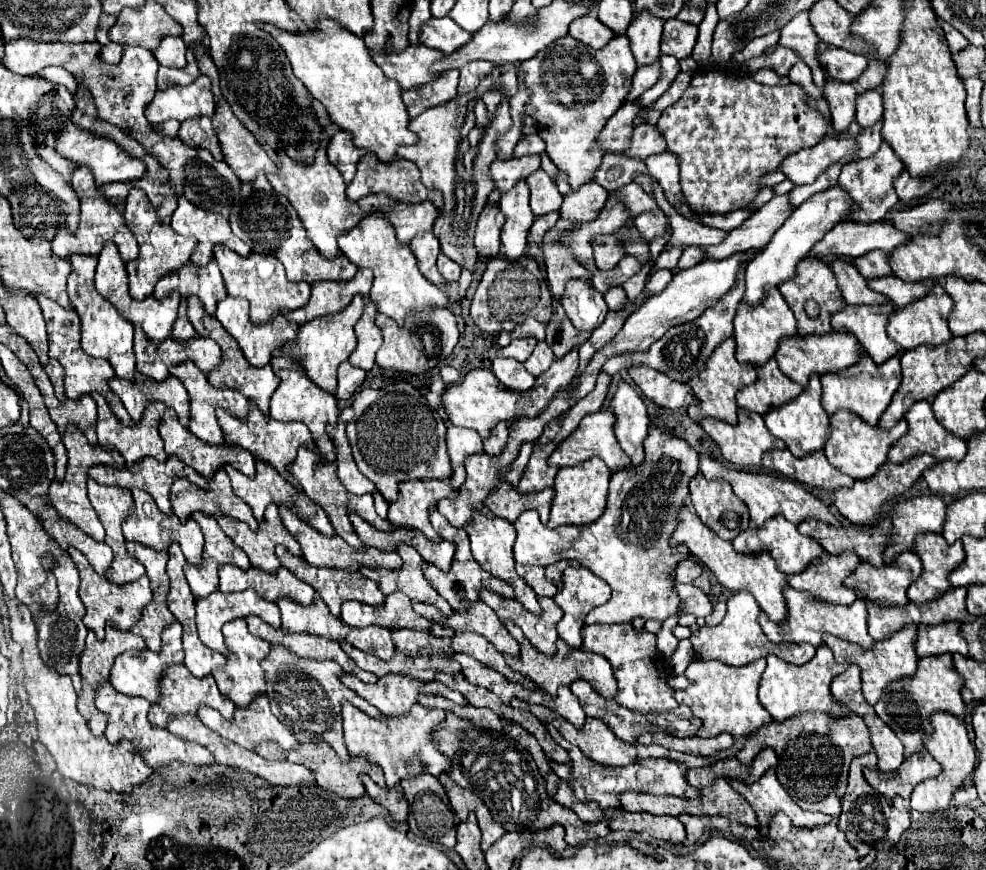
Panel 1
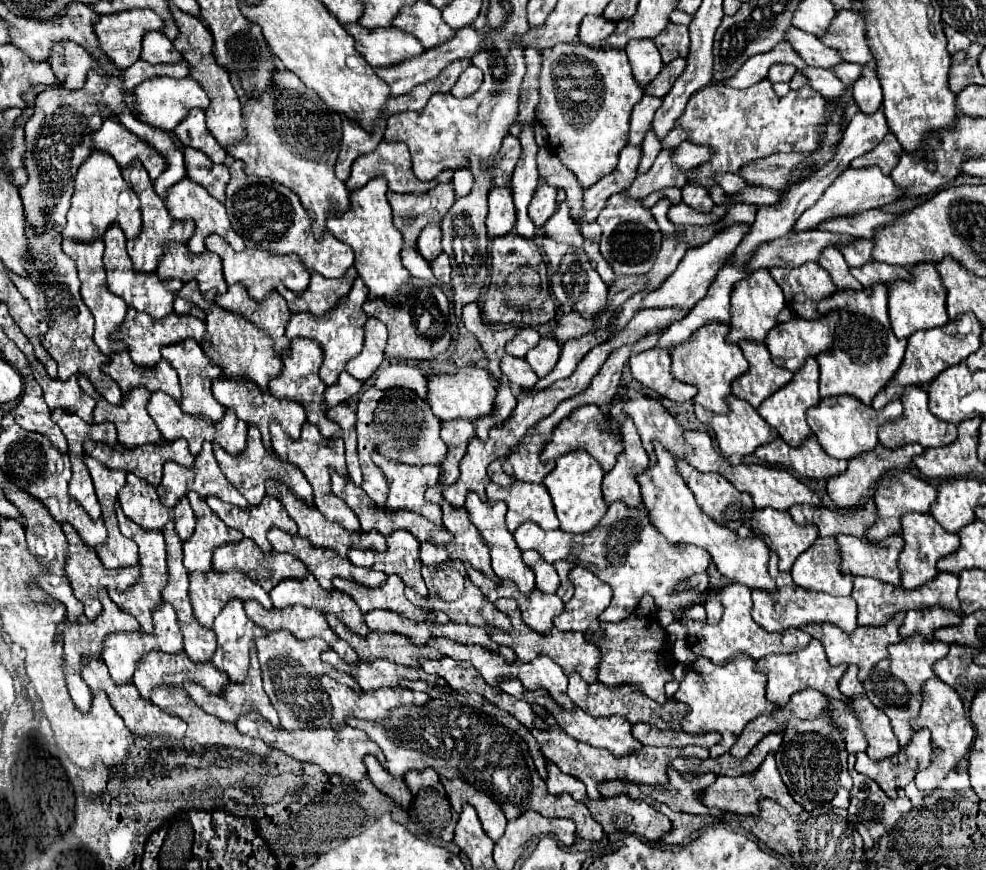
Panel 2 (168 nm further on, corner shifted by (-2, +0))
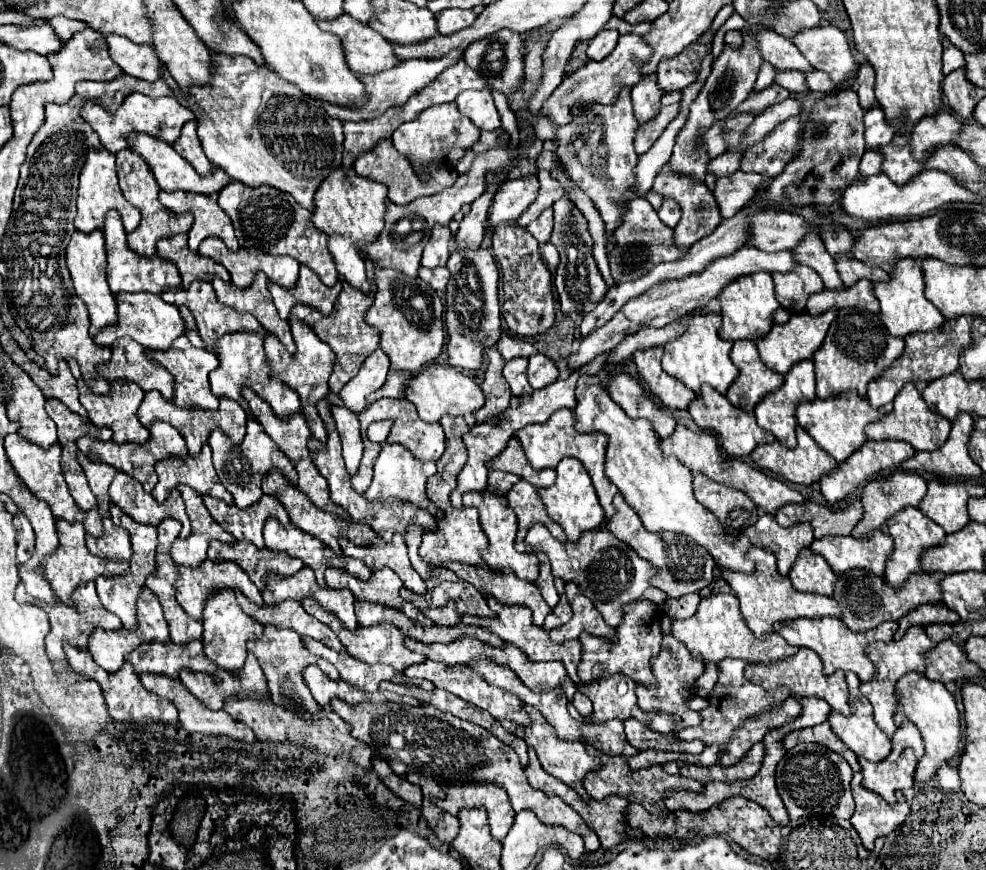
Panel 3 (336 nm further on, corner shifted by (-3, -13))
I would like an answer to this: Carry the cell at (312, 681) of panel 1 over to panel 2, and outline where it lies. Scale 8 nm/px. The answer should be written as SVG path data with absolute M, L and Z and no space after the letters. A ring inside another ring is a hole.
M274 632L266 638L256 640L258 660L262 666L262 680L264 690L276 708L280 722L284 730L302 730L302 728L330 728L330 698L326 698L326 690L322 690L320 676L330 676L342 684L348 684L356 694L362 694L360 686L354 682L352 676L338 672L330 668L326 662L322 662L320 654L328 650L328 644L322 642L322 638L312 638L306 642L296 640L290 632Z

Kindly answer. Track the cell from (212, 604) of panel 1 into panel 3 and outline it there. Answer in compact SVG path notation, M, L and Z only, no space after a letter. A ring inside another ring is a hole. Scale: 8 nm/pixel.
M205 559L205 563L201 563L195 569L183 567L183 565L179 567L179 579L175 581L175 589L177 589L175 597L177 597L179 605L185 609L187 615L191 615L195 619L201 619L207 593L213 591L213 589L221 589L221 587L239 587L243 591L243 595L247 595L257 605L263 605L261 591L255 587L255 583L251 583L249 575L241 567L235 567L235 563L211 563L211 559Z

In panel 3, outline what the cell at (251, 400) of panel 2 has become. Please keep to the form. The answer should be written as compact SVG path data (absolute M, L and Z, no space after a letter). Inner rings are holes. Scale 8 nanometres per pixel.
M249 331L233 333L233 335L223 335L223 339L219 339L219 343L215 345L215 355L219 359L219 367L215 371L211 371L209 381L211 381L211 391L217 397L225 395L225 397L241 403L249 417L251 417L251 411L243 403L243 397L241 397L241 389L243 387L249 387L255 393L259 393L259 397L265 399L279 417L289 417L291 413L301 409L299 395L295 395L295 391L291 391L291 387L287 387L279 377L275 377L271 373L267 357L265 357L265 349L263 349L263 335L249 333Z

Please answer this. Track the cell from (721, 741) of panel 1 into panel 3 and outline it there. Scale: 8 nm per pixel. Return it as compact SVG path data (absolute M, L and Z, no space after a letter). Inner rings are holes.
M633 717L627 719L627 721L623 721L623 725L625 725L625 737L627 737L627 741L635 749L639 749L639 751L643 751L643 749L663 749L663 751L701 753L703 747L705 747L705 743L699 741L699 739L695 739L691 743L685 743L685 741L677 739L677 735L673 735L673 733L669 733L669 735L657 733L657 731L649 729L647 725L639 723Z

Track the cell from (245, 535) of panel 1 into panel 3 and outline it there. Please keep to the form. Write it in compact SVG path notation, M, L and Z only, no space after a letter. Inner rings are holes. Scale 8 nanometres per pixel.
M211 495L203 497L205 507L213 515L213 519L229 531L235 539L245 539L255 543L259 549L265 547L263 543L263 525L269 517L275 517L281 521L281 525L291 523L285 507L275 499L273 495L263 495L259 503L253 503L247 509L239 509L235 505L227 505L221 499L215 499Z

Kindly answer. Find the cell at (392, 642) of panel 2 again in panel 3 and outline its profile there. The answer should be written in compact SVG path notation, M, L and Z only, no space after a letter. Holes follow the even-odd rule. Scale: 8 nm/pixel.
M303 599L301 605L303 605L303 609L305 609L307 613L311 613L313 617L317 617L321 623L329 625L329 627L335 631L335 635L339 637L339 641L343 643L343 647L347 649L347 653L349 653L351 657L355 657L355 659L361 659L361 661L365 661L365 663L369 663L369 665L373 665L373 663L393 665L399 673L401 673L405 667L413 665L413 663L425 661L425 655L413 653L413 651L409 651L409 649L403 645L403 633L401 633L393 623L377 623L377 625L371 625L371 627L361 627L361 625L359 625L355 631L347 631L347 629L343 627L343 623L339 621L339 617L331 615L329 611L323 611L323 607L319 607L319 603L315 603L313 599Z

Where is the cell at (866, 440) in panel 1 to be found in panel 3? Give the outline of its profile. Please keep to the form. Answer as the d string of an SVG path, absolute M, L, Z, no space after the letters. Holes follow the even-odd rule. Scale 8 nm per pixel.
M845 391L843 395L837 395L837 397L831 397L831 399L819 399L819 397L817 397L815 401L807 401L807 399L799 401L797 411L795 411L795 417L797 417L797 423L799 423L837 463L841 463L841 461L845 461L853 451L857 451L857 449L867 441L863 429L865 429L869 423L873 423L873 421L885 417L887 413L891 413L891 409L893 409L893 403L887 403L887 405L875 409L875 407L871 407L871 405L867 403L865 397L855 395L855 391Z

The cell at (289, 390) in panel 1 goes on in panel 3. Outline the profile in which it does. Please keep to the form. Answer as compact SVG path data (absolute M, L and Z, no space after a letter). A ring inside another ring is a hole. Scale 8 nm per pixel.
M289 319L291 323L291 333L293 333L293 339L297 343L297 351L295 355L291 355L281 343L279 339L275 339L275 335L267 335L265 339L265 351L267 351L267 359L271 363L271 371L275 375L279 375L291 389L295 389L301 397L301 409L305 413L305 419L307 419L307 425L313 433L313 437L317 437L321 443L327 441L327 431L325 431L325 425L323 421L319 419L317 415L317 401L319 399L325 399L329 395L329 375L331 375L331 367L335 365L335 353L331 351L331 347L327 347L327 343L323 343L313 331L311 327L307 327L305 323L299 323L299 319Z

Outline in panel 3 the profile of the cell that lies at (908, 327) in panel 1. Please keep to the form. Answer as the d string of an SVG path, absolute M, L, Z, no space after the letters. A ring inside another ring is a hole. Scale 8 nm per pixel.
M903 259L903 263L895 263L895 267L891 267L889 281L873 283L873 293L881 303L881 319L893 337L905 337L915 331L931 331L943 325L943 315L937 307L933 307L931 301L927 301L923 289L925 281L921 263L917 259Z

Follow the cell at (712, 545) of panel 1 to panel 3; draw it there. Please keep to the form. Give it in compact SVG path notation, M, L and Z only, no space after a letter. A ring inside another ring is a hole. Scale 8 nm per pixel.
M581 375L575 387L575 399L575 429L581 433L601 431L609 437L605 453L605 475L619 487L627 503L631 503L631 507L639 513L647 531L673 531L687 535L695 543L703 545L719 567L729 567L731 571L743 573L753 571L753 563L745 559L751 547L749 539L727 537L717 517L693 497L691 471L673 455L667 459L663 457L659 449L659 437L655 437L651 421L629 419L625 411L609 397L609 393L599 387L599 375Z

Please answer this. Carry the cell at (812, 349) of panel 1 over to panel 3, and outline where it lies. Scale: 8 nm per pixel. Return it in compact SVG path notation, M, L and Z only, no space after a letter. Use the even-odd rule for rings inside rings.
M837 309L825 311L823 315L817 315L817 317L807 315L807 313L795 313L789 317L787 323L783 323L783 325L775 323L775 327L771 327L771 335L767 335L767 339L759 339L759 343L757 343L757 349L759 349L763 363L769 369L785 375L797 361L811 359L813 353L821 347L825 335L827 335L827 329L829 329L831 321L835 319L835 315L837 315Z

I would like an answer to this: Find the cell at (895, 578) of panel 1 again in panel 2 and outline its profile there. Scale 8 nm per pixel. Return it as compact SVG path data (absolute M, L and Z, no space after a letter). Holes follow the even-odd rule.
M836 536L842 550L842 574L870 576L880 582L900 586L898 556L902 552L902 536L888 538L886 542L870 544L854 536Z

